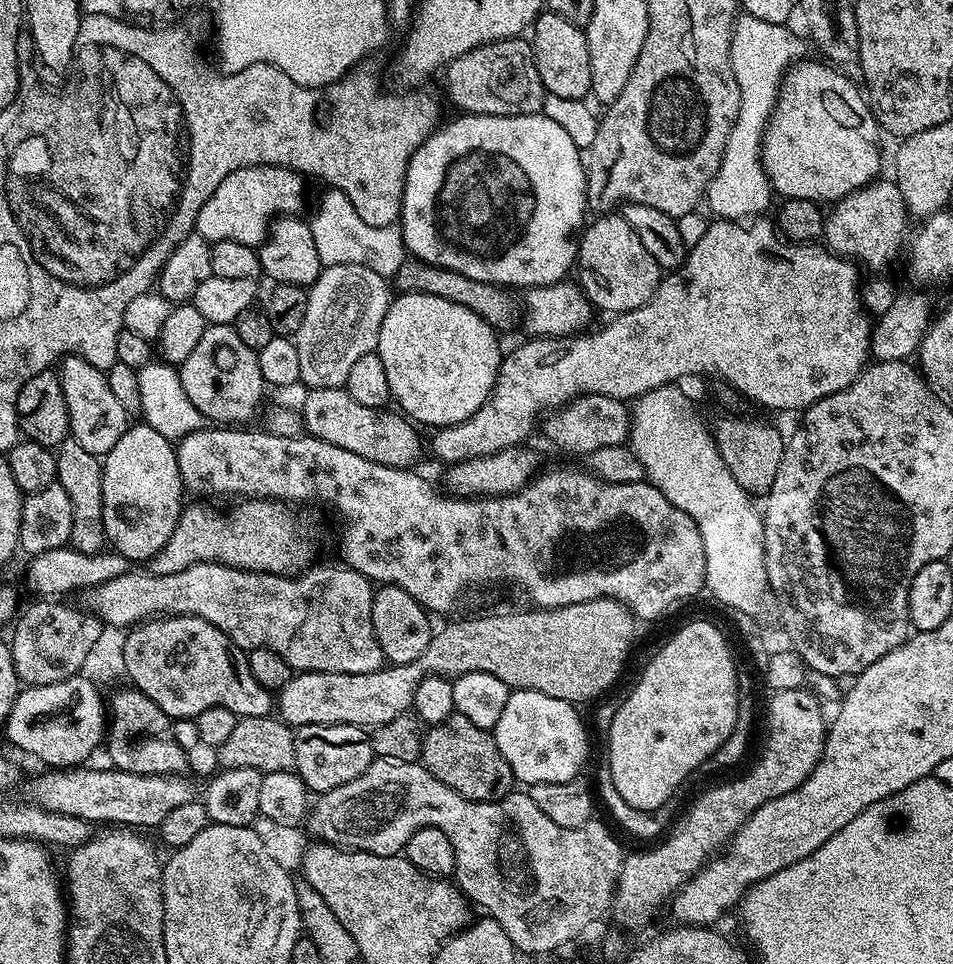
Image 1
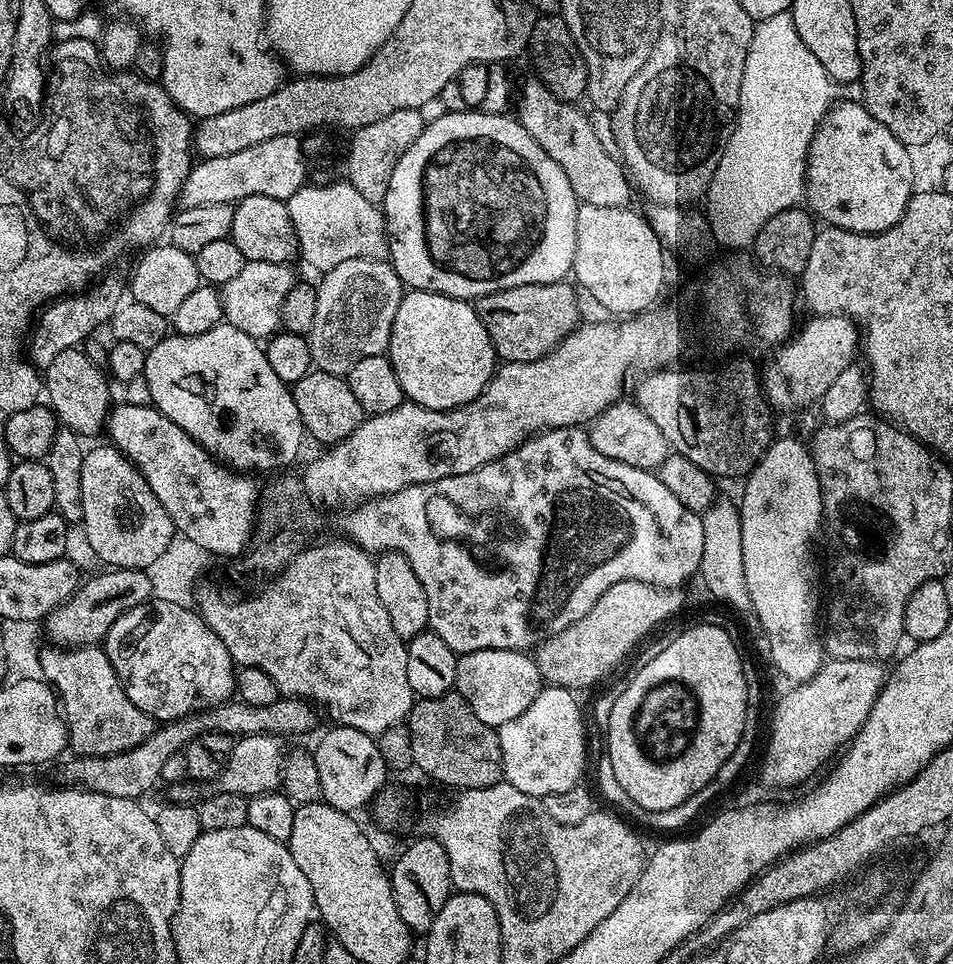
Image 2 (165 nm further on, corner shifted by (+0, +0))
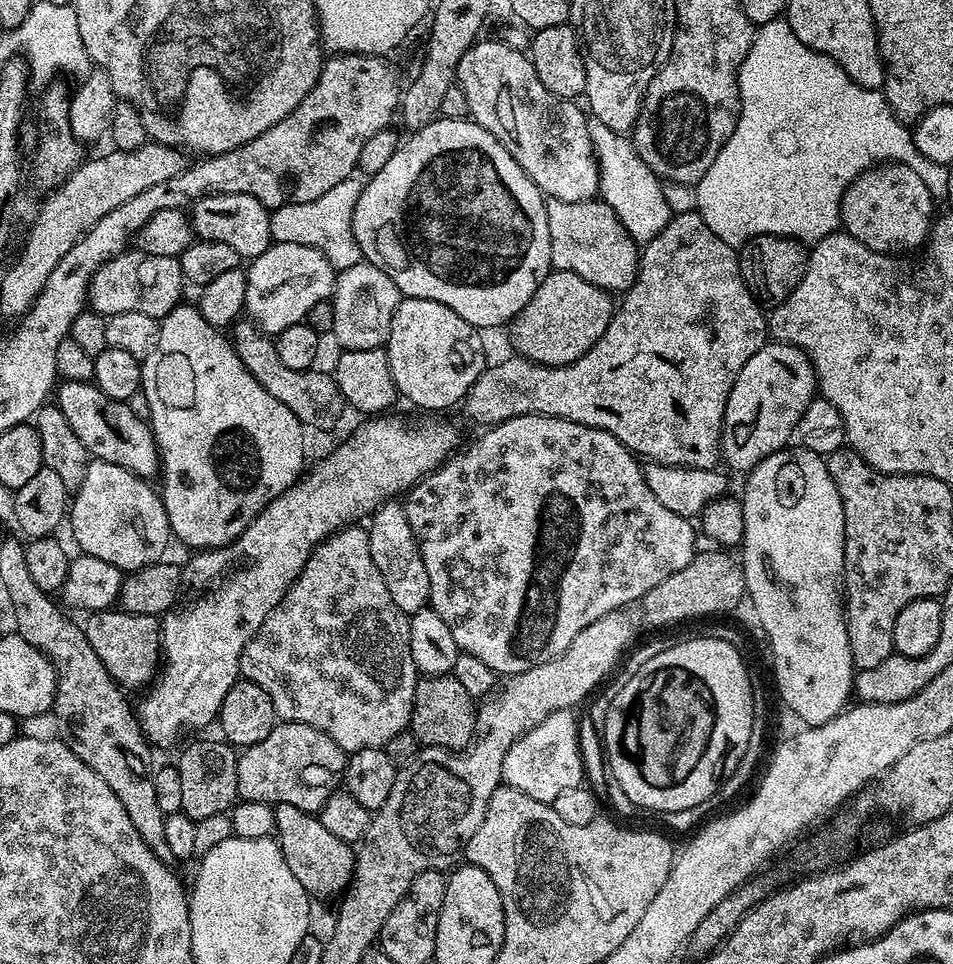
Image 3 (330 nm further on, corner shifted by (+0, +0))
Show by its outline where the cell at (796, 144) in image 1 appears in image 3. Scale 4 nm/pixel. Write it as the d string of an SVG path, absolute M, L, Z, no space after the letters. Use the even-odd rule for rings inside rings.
M885 162L868 169L848 187L840 207L840 222L843 231L870 250L912 254L929 239L934 223L932 200L931 187L910 166Z

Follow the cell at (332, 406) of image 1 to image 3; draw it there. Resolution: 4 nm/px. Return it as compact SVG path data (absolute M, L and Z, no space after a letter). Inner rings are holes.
M241 318L231 325L230 339L246 370L250 370L250 374L254 374L254 378L258 378L263 388L274 398L278 398L278 402L282 402L282 406L286 406L290 414L297 416L301 425L309 429L332 428L339 422L340 415L346 412L344 395L342 390L338 390L335 375L328 373L327 376L324 372L316 372L317 370L290 370L290 366L284 365L282 358L278 358L275 339L269 333L261 332L251 319Z

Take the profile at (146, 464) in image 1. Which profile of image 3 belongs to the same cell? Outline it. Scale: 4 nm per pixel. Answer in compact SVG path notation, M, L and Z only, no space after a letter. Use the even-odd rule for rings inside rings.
M93 459L89 463L82 486L70 500L72 536L83 555L102 558L102 562L118 566L125 574L165 559L170 529L164 501L159 491L148 484L151 483L145 477L122 470L122 466L114 466L114 462Z

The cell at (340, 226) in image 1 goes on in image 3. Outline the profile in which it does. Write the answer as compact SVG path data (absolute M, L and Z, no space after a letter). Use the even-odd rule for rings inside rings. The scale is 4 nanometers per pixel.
M354 176L348 177L313 202L284 204L275 209L271 216L273 239L277 243L298 242L299 245L318 249L331 262L333 268L340 272L361 263L361 248L353 234L353 214L358 198L361 197L363 183L356 179Z

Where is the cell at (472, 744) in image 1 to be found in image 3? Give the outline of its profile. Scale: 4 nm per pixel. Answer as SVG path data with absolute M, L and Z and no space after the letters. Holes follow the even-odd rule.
M455 674L424 676L416 682L410 730L424 748L464 750L473 743L477 735L477 711L477 701L468 693L466 686L458 682Z

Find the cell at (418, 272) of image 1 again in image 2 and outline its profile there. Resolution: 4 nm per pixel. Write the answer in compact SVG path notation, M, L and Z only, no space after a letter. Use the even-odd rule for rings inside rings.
M561 282L559 284L514 286L510 290L498 290L494 294L479 296L474 301L478 318L482 322L482 326L486 326L486 334L501 361L509 364L534 362L557 348L581 323L580 308L576 305L577 289L571 283L569 284L568 282Z

